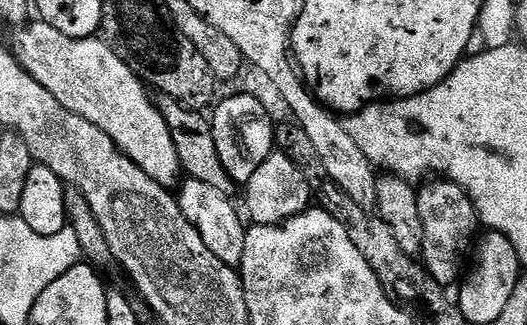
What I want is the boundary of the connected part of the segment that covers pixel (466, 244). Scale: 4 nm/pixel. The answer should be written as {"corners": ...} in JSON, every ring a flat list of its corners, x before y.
{"corners":[[430,180,426,187,419,189,418,212,422,221,421,265,444,288,457,283,463,277,476,242,474,233,480,230,480,219,472,200,455,182]]}

